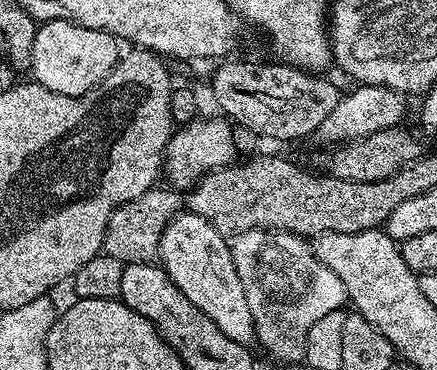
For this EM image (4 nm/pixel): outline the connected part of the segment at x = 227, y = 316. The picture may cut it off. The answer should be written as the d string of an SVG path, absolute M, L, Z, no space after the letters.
M191 212L177 214L164 230L158 262L182 294L203 314L210 316L226 336L246 347L256 342L254 316L250 316L250 304L246 304L246 292L242 292L238 268L234 268L229 239L207 220Z

